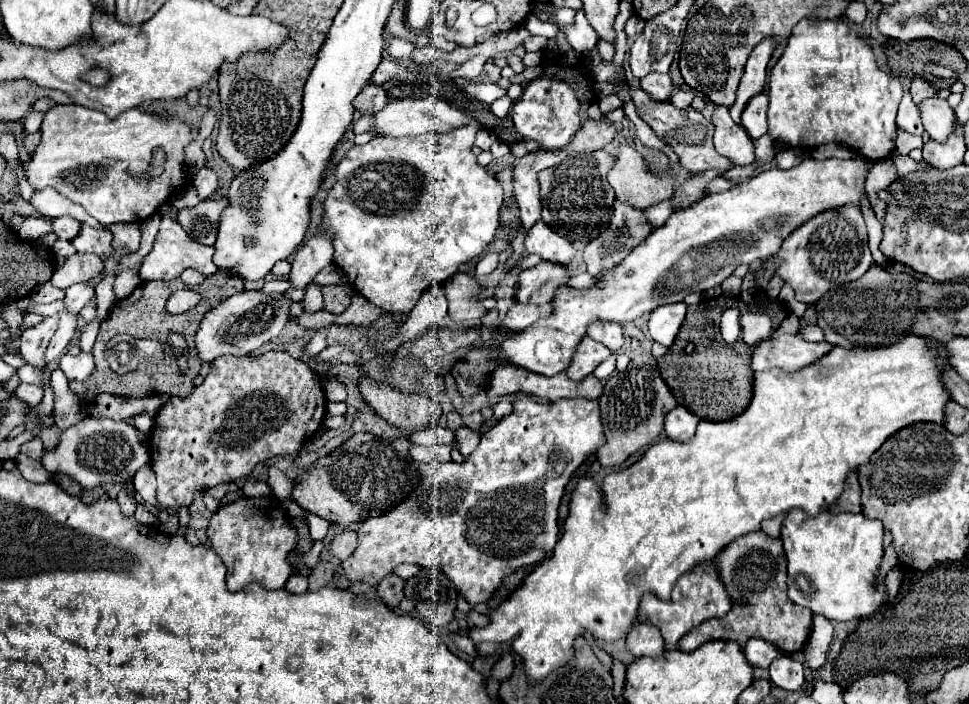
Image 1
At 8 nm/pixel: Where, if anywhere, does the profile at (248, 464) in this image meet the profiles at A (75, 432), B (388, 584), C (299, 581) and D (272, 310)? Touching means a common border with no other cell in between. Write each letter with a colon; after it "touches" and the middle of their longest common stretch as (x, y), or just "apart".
A: touches (149, 455)
B: apart
C: apart
D: touches (229, 354)

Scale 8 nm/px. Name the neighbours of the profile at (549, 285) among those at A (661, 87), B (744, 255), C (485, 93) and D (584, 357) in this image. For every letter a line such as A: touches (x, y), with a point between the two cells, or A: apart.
A: apart
B: touches (558, 290)
C: apart
D: apart

